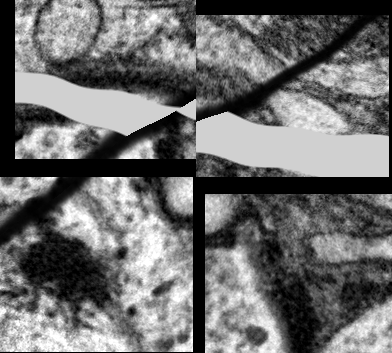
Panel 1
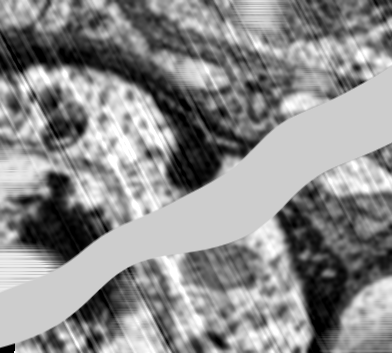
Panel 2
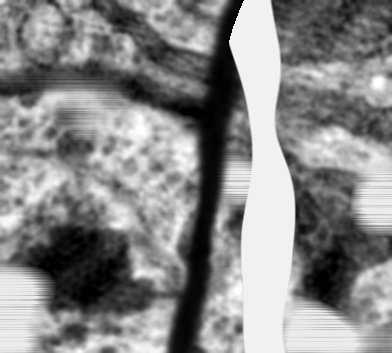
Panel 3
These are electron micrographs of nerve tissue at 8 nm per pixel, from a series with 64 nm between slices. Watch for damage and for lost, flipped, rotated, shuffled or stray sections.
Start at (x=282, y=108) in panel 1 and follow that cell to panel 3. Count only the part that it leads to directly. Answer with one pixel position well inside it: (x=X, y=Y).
(x=316, y=145)

